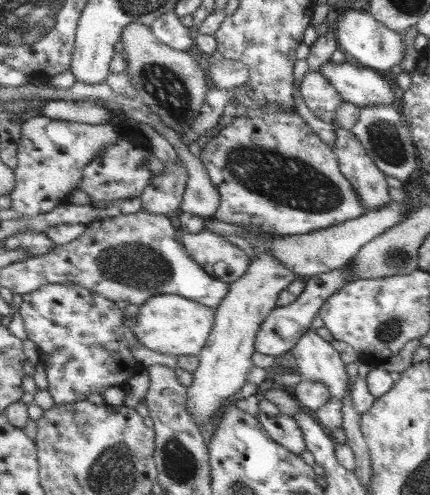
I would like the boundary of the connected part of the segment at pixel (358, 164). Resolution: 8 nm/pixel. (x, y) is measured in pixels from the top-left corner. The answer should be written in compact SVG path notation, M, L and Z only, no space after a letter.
M331 122L331 126L335 134L333 152L339 162L339 170L351 182L353 190L361 196L365 208L373 210L389 202L387 198L389 186L385 184L385 174L377 170L377 166L365 154L363 146L357 142L351 130L343 130L335 122Z

